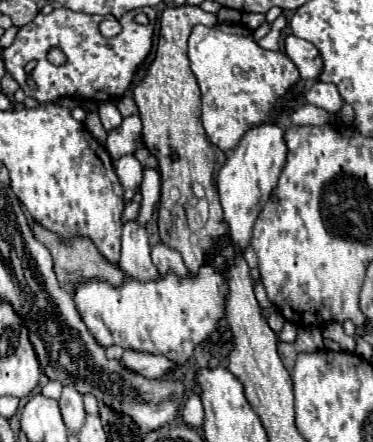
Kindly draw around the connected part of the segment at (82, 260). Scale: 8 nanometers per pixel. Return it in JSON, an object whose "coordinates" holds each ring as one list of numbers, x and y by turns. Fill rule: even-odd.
{"coordinates":[[30,223,30,229,32,233,36,235,36,239,52,253,52,259,54,259,54,271,56,271,56,277,60,281,60,285,76,285,76,277,82,279,82,281,90,281,90,279,98,279,98,281,106,281,110,285,122,285,124,281,124,273,116,267,116,265,110,265,108,261,104,261,96,249,96,245,88,239,88,237,72,237,72,239,64,239,64,237,58,237,54,233,50,233,48,229,44,229,42,225,38,223]]}

